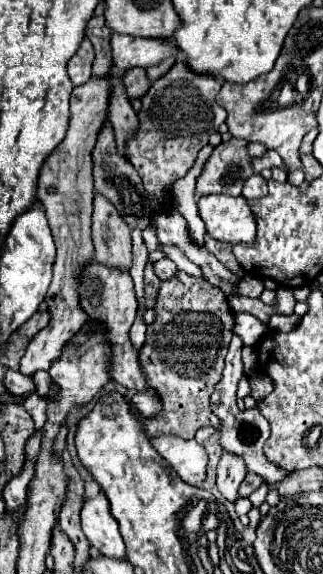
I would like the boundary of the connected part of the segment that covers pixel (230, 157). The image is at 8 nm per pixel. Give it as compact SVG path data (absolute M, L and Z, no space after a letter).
M228 140L216 146L208 158L198 182L198 194L232 194L240 196L246 178L252 174L250 156L246 152L246 140Z

